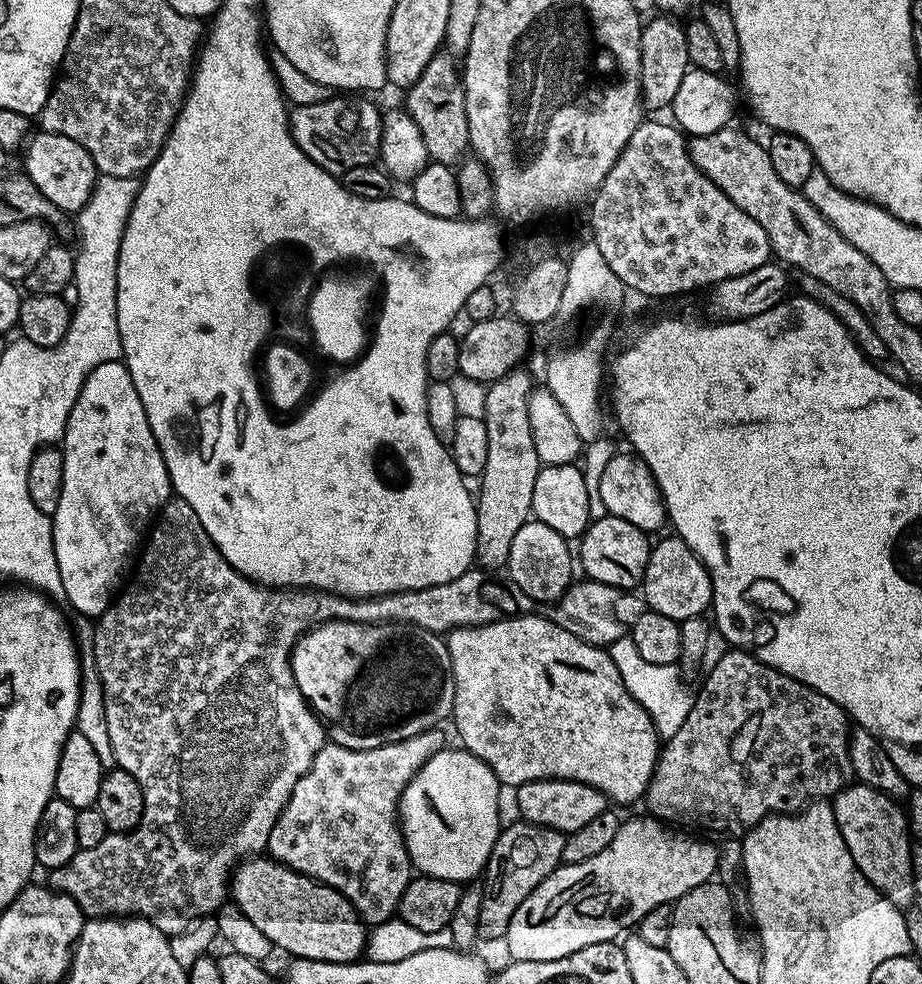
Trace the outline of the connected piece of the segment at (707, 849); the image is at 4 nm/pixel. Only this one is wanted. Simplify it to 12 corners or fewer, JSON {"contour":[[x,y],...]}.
{"contour":[[627,820],[514,910],[512,960],[615,941],[713,879],[716,848]]}

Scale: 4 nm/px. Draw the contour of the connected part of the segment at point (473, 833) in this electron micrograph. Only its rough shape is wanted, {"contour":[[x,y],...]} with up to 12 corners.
{"contour":[[445,746],[400,794],[421,876],[472,882],[500,836],[496,775]]}

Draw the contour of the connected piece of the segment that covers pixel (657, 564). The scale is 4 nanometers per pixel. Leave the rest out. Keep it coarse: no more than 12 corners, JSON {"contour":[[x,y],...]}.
{"contour":[[668,534],[651,545],[649,609],[677,622],[712,603],[706,566]]}

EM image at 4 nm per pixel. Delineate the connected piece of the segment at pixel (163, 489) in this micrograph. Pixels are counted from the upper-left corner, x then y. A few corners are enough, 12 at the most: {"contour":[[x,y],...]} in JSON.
{"contour":[[127,363],[70,410],[54,554],[98,618],[173,495]]}

